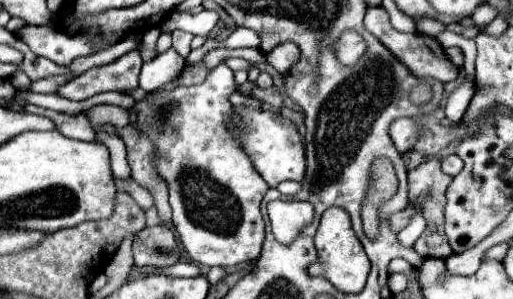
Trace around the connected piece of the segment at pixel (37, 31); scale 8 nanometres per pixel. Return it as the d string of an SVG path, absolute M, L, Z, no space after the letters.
M25 25L17 35L33 49L33 53L51 59L57 65L69 65L73 59L95 53L85 37L69 37L49 25Z

